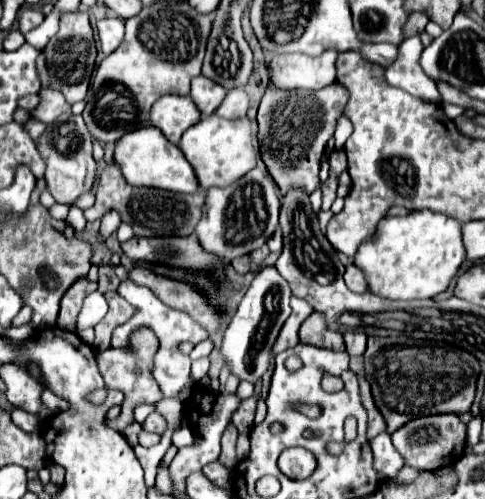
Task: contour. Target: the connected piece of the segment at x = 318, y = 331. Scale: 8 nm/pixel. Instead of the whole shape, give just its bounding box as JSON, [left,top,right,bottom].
[299,312,345,350]

